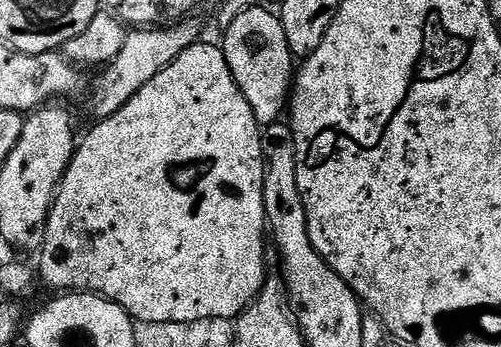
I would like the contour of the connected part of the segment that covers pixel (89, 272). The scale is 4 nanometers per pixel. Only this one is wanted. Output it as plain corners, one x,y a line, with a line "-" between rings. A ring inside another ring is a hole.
199,41
199,42
196,42
196,43
194,43
194,44
193,44
193,45
191,45
191,46
190,46
190,47
189,47
189,48
188,48
188,49
184,49
184,53
180,53
180,57
176,57
176,61
172,61
172,65
168,65
168,66
167,66
167,67
165,67
165,68
164,68
164,69
163,69
163,70
162,70
162,71
161,71
161,72
160,72
160,73
156,73
156,77
152,77
152,81
148,81
148,85
144,85
144,89
140,89
140,93
136,93
136,97
132,97
132,101
128,101
128,105
124,105
124,106
123,106
123,107
121,107
121,109
120,109
120,110
119,110
119,111
118,111
118,112
117,112
117,113
116,113
116,114
114,114
114,115
113,115
113,116
112,116
112,117
108,117
108,118
107,118
107,119
103,119
103,120
101,120
101,121
98,121
98,122
95,122
95,123
94,123
94,124
93,124
93,126
94,126
94,128
92,128
92,129
91,129
91,131
90,131
90,132
88,132
88,133
87,133
87,135
86,135
86,136
84,136
84,137
83,137
83,139
82,139
82,136
81,136
81,139
80,139
80,142
79,142
79,143
78,143
78,144
77,144
77,147
76,147
76,150
75,150
75,153
74,153
74,156
73,156
73,157
72,157
72,161
71,161
71,162
70,162
70,164
69,164
69,165
68,165
68,169
67,169
67,170
66,170
66,172
65,172
65,173
64,173
64,177
63,177
63,178
62,178
62,183
61,183
61,184
60,184
60,186
58,186
58,196
57,196
57,197
56,197
56,198
55,198
55,199
54,199
54,208
52,208
52,210
50,210
50,216
49,216
49,217
48,217
48,225
47,225
47,226
46,226
46,236
45,236
45,237
44,237
44,241
43,241
43,242
42,242
42,245
41,245
41,248
40,248
40,256
41,256
41,255
42,255
42,260
40,260
40,261
39,261
39,263
38,263
38,267
37,267
37,266
36,266
36,271
37,271
37,274
38,274
38,275
39,275
39,276
40,276
40,279
41,279
41,282
42,282
42,279
43,279
43,281
44,281
44,282
46,282
46,283
47,283
47,285
48,285
48,286
50,286
50,287
55,287
55,289
56,289
56,290
55,290
55,292
58,292
58,293
89,293
89,294
92,294
92,295
98,295
98,296
100,296
100,298
101,298
101,299
107,299
107,300
108,300
108,301
112,301
112,302
113,302
113,303
115,303
115,304
116,304
116,305
120,305
120,306
121,306
121,307
122,307
122,308
124,308
124,310
126,310
126,311
127,311
127,312
128,312
128,313
129,313
129,314
130,314
130,317
131,317
131,319
133,319
133,320
135,320
135,321
137,321
137,322
139,322
139,323
142,323
142,322
192,322
192,321
201,321
201,320
203,320
203,319
205,319
205,318
226,318
226,319
229,319
229,320
233,320
233,321
234,321
234,320
237,320
237,318
238,318
238,316
239,316
239,315
241,315
241,314
242,314
242,312
243,312
243,311
245,311
245,310
246,310
246,308
247,308
247,307
249,307
249,306
250,306
250,304
251,304
251,303
253,303
253,301
254,301
254,298
256,298
256,297
257,297
257,295
258,295
258,294
260,294
260,292
262,292
262,286
263,286
263,285
264,285
264,284
266,284
266,281
267,281
267,278
268,278
268,272
266,272
266,243
267,243
267,247
268,247
268,228
267,228
267,224
266,224
266,217
265,217
265,211
264,211
264,169
265,169
265,165
264,165
264,157
263,157
263,156
262,156
262,155
261,155
261,135
262,135
262,130
263,130
263,128
262,128
262,127
261,127
261,126
260,126
260,124
259,124
259,123
258,123
258,122
257,122
257,121
256,121
256,117
255,117
255,116
254,116
254,114
253,114
253,113
252,113
252,105
248,105
248,101
244,101
244,93
240,93
240,85
236,85
236,81
235,81
235,80
234,80
234,78
233,78
233,77
232,77
232,69
228,69
228,61
227,61
227,60
226,60
226,58
225,58
225,57
224,57
224,53
223,53
223,52
222,52
222,48
221,48
221,46
219,46
219,44
218,44
218,43
217,43
217,42
214,42
214,43
205,43
205,41

